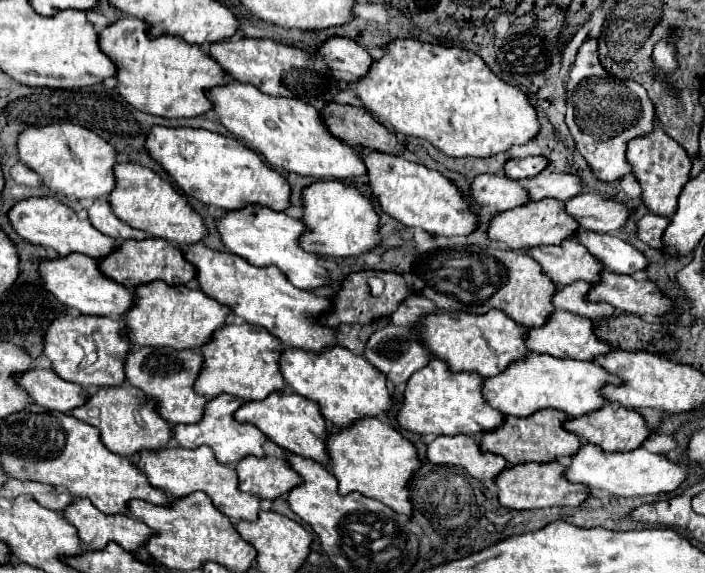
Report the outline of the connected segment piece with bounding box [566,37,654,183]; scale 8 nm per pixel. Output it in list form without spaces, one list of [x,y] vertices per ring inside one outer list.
[[[586,39],[570,69],[566,83],[566,125],[574,139],[576,151],[588,161],[590,169],[600,181],[612,183],[630,173],[626,161],[626,141],[650,133],[654,119],[654,105],[642,85],[636,81],[622,81],[612,77],[600,63],[598,39]]]

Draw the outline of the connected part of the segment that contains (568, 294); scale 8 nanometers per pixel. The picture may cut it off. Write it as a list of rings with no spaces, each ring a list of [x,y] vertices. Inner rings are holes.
[[[583,280],[564,285],[564,287],[556,289],[556,293],[552,295],[552,305],[556,309],[566,309],[570,313],[588,317],[592,321],[598,321],[598,317],[614,315],[614,309],[610,305],[588,301],[588,297],[586,297],[588,289],[590,289],[590,285]]]

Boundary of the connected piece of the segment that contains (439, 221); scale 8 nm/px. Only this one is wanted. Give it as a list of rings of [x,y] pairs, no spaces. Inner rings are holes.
[[[358,147],[362,155],[362,163],[366,165],[366,177],[368,177],[368,189],[372,191],[372,199],[376,199],[384,213],[394,217],[406,227],[420,227],[434,235],[446,235],[446,237],[466,237],[474,225],[476,215],[470,211],[468,203],[462,199],[460,191],[452,181],[448,181],[438,171],[426,169],[424,165],[406,161],[398,155],[380,153],[380,151],[368,151],[364,147]]]

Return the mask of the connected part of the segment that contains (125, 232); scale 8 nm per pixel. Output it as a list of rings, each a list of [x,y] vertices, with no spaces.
[[[106,199],[96,201],[90,209],[88,209],[88,219],[90,223],[100,231],[106,233],[108,237],[114,237],[114,241],[124,241],[124,239],[146,239],[144,231],[138,231],[130,225],[126,225],[124,221],[120,221],[112,211]]]

